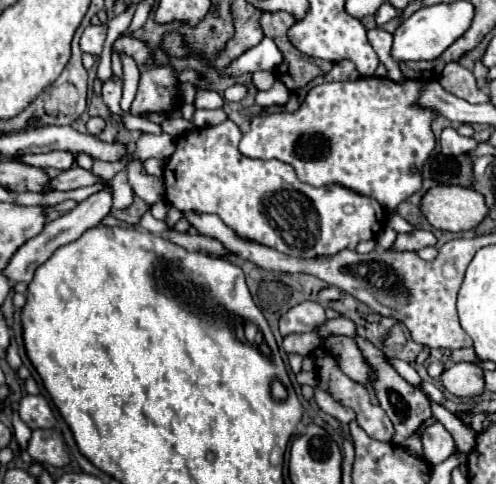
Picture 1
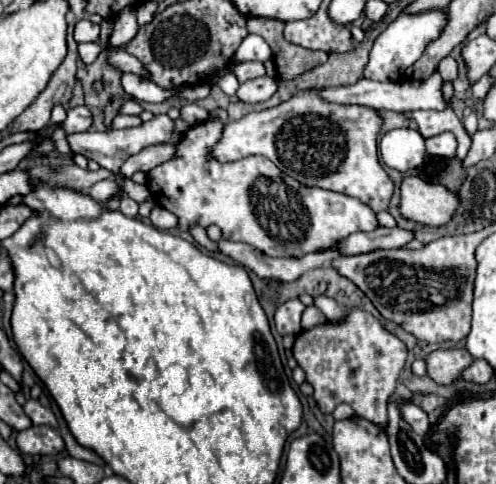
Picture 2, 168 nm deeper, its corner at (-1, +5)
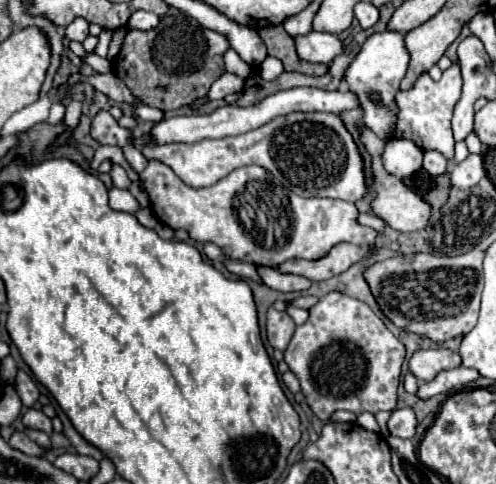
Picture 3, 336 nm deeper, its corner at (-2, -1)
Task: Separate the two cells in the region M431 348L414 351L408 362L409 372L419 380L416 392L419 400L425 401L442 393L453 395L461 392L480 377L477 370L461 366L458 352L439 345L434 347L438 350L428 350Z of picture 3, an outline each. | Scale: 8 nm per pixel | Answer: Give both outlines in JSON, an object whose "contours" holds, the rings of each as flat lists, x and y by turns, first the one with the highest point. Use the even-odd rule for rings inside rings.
{"contours":[[[439,345,434,347,438,350,428,350,431,348,418,349,418,351,414,351,414,354,409,359,409,372,419,381,429,382,434,376,438,375,438,372,461,365,461,358,458,352]],[[458,365,456,368,449,368,438,372,429,382,419,381,416,396,419,400,425,401,437,394,458,393,465,390,465,387,480,377,477,370]]]}

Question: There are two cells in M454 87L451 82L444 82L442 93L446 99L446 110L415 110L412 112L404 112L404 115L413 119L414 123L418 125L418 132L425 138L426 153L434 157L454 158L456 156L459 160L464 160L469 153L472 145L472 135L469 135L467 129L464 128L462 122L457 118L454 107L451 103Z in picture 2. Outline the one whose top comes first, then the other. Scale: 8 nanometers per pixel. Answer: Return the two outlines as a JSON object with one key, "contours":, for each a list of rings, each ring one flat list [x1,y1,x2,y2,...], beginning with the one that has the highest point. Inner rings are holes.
{"contours":[[[451,82,443,83,442,93,447,103,446,110,415,110,412,112,404,112,404,115,413,119,414,123,418,125,418,132,425,139,438,136,446,131,453,133,458,143,455,156,459,160,464,160,472,145,472,135,469,135,469,132,464,128,462,122,459,121,455,111,453,111,454,107,451,103,452,97,454,96,453,91,454,87]],[[446,131,438,136,427,138,425,140,426,153,434,157,454,158,458,148,456,137,453,133]]]}

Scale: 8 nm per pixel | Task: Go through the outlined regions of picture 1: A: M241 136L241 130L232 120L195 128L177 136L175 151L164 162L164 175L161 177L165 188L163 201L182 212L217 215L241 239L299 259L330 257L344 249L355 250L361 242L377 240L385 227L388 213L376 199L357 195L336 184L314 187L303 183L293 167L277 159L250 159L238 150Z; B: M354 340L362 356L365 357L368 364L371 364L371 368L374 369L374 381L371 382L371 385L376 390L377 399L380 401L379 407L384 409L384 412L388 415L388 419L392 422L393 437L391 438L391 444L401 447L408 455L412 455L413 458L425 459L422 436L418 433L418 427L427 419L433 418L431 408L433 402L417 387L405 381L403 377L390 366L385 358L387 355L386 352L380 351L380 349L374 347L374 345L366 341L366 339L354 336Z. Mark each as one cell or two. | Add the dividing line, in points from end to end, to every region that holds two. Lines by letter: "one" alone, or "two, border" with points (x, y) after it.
A: one
B: one

